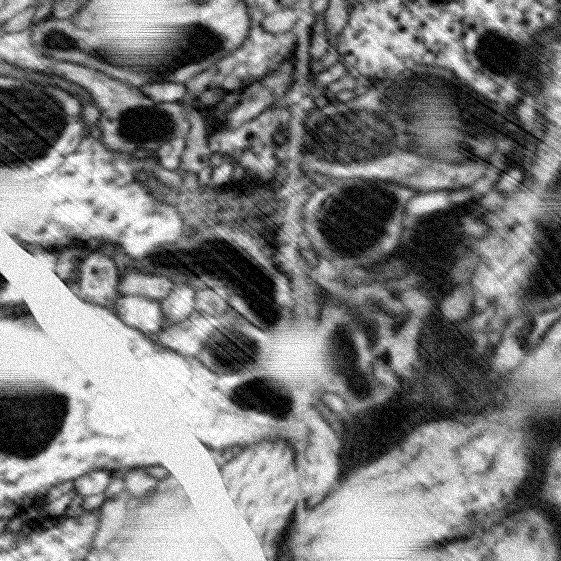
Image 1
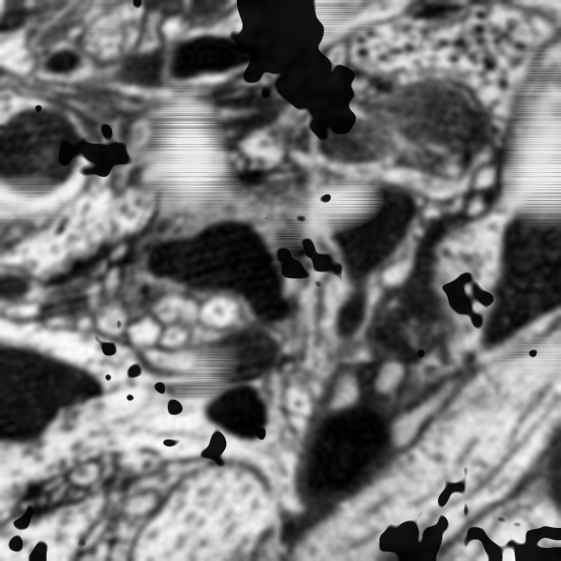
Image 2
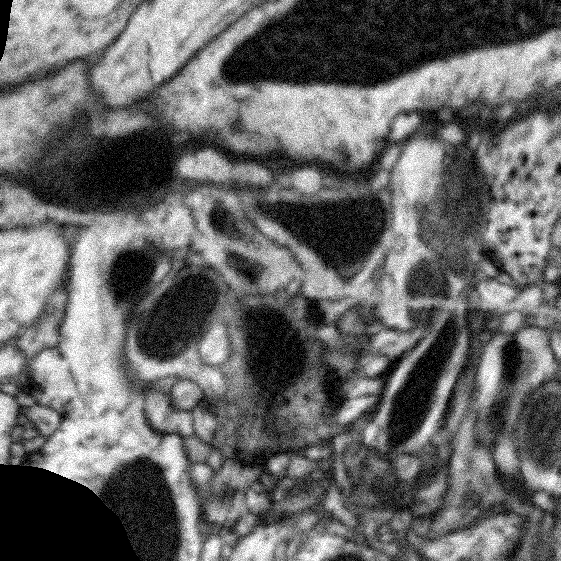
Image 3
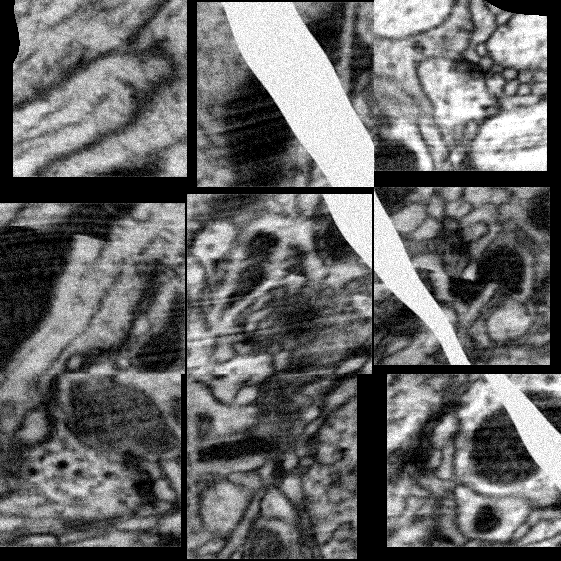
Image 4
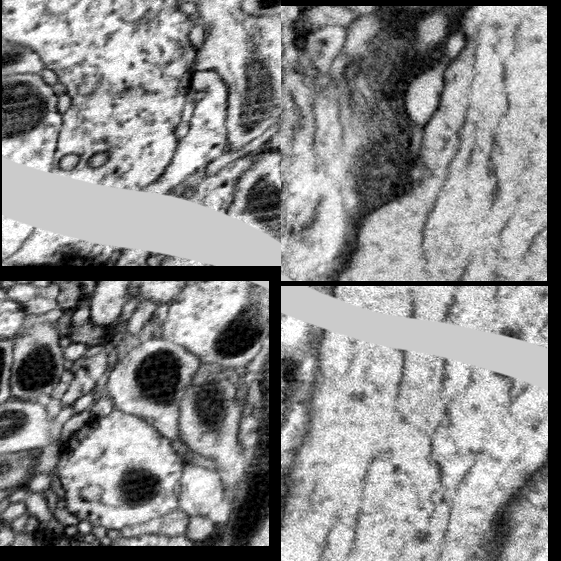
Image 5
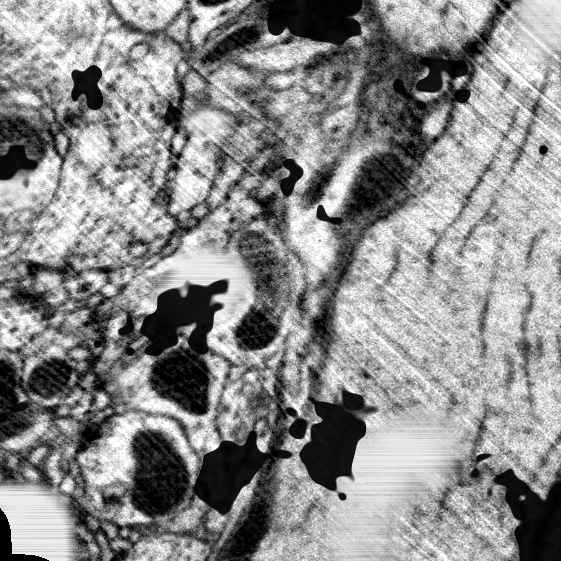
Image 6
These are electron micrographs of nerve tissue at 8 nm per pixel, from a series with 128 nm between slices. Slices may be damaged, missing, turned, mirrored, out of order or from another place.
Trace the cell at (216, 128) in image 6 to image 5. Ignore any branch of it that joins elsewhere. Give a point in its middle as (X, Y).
(204, 142)

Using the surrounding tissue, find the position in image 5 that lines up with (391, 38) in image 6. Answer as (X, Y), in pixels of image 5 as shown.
(371, 16)

